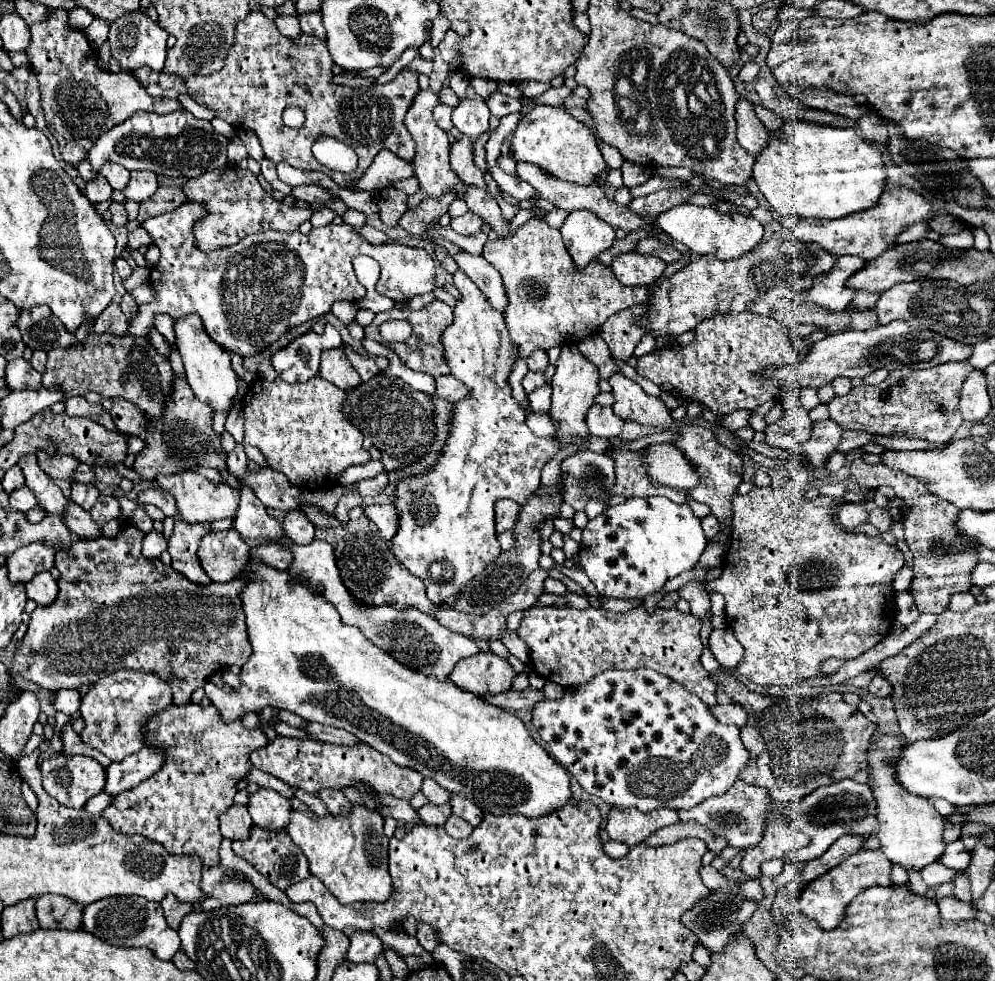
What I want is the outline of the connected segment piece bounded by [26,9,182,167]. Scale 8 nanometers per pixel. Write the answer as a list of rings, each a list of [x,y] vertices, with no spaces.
[[[50,9],[46,21],[30,27],[32,41],[26,49],[30,67],[34,69],[40,83],[40,103],[46,115],[46,123],[52,129],[64,161],[78,165],[86,159],[92,143],[122,121],[130,119],[136,111],[172,113],[182,105],[176,99],[152,97],[146,87],[134,79],[132,73],[114,75],[98,67],[98,55],[88,43],[84,31],[74,29],[68,23],[66,9]]]

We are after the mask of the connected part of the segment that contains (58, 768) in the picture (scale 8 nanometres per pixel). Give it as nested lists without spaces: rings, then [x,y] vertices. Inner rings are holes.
[[[86,755],[48,757],[42,763],[40,771],[42,771],[42,781],[44,781],[44,791],[68,807],[82,807],[92,795],[98,795],[104,789],[104,779],[106,779],[104,767],[96,759],[86,757]]]

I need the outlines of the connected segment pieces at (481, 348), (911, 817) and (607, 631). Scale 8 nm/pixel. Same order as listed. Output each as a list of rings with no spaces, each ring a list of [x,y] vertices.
[[[456,271],[454,285],[460,291],[460,299],[454,305],[452,325],[448,325],[442,333],[442,347],[450,373],[462,381],[470,393],[462,401],[454,403],[446,447],[442,449],[436,465],[426,473],[400,479],[392,495],[392,503],[398,509],[398,533],[390,539],[392,553],[406,565],[410,573],[424,581],[428,599],[432,603],[444,603],[450,595],[460,593],[474,575],[478,575],[500,555],[494,531],[496,501],[528,501],[530,493],[540,487],[542,467],[560,451],[558,445],[550,441],[550,437],[538,437],[528,429],[526,409],[512,397],[508,375],[518,361],[518,347],[510,341],[502,313],[498,313],[498,309],[486,301],[486,295],[470,281],[470,277],[466,277],[466,273]]]
[[[886,735],[886,737],[876,737],[866,755],[868,773],[872,777],[872,791],[878,803],[880,831],[876,837],[882,845],[884,855],[892,863],[898,863],[904,869],[922,869],[938,861],[940,855],[944,853],[944,847],[946,847],[942,841],[944,819],[934,809],[930,799],[910,795],[906,793],[906,789],[902,789],[902,785],[894,783],[894,765],[898,763],[902,749],[904,749],[904,743],[896,735]]]
[[[644,603],[624,613],[596,607],[582,611],[570,607],[532,607],[524,613],[516,633],[528,645],[530,661],[538,675],[564,689],[576,689],[606,669],[646,667],[680,683],[708,707],[716,705],[716,685],[700,663],[700,621],[676,607],[656,607],[652,613],[646,611]]]

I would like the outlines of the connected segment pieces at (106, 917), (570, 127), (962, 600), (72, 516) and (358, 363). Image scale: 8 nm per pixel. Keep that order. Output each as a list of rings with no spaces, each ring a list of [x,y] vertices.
[[[106,897],[102,901],[84,907],[82,929],[96,935],[98,939],[118,945],[118,947],[148,947],[158,959],[172,961],[174,953],[180,949],[178,931],[168,927],[162,915],[160,903],[146,901],[142,897]]]
[[[538,105],[530,113],[526,113],[512,135],[510,147],[516,161],[528,161],[556,175],[558,179],[580,185],[594,183],[594,175],[598,175],[606,167],[606,161],[596,147],[594,133],[586,125],[570,117],[562,107]]]
[[[956,593],[952,599],[950,599],[950,611],[966,611],[970,609],[972,605],[976,603],[974,595],[972,593]]]
[[[70,501],[70,505],[66,507],[66,513],[62,513],[62,521],[68,525],[68,529],[78,535],[78,537],[86,537],[86,539],[96,539],[100,533],[98,525],[92,521],[90,513],[84,511],[80,505],[76,505],[74,501]]]
[[[344,345],[344,351],[346,351],[346,357],[350,359],[350,363],[360,373],[362,379],[372,379],[378,373],[378,367],[376,367],[376,363],[370,357],[364,357],[364,355],[356,353],[350,345]]]

